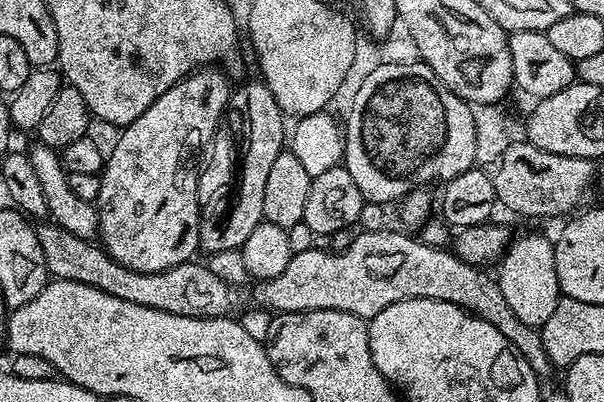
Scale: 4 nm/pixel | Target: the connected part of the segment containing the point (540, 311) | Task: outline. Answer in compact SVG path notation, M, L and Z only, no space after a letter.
M523 235L512 238L501 260L503 268L497 271L501 285L501 294L505 297L509 309L525 325L542 329L545 321L557 309L561 298L557 281L557 261L555 260L555 244L543 235Z

